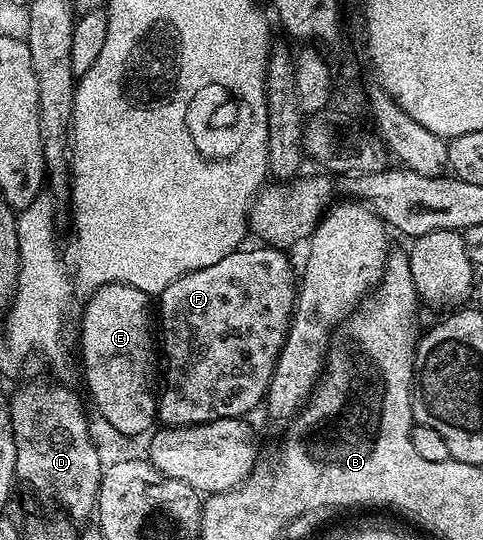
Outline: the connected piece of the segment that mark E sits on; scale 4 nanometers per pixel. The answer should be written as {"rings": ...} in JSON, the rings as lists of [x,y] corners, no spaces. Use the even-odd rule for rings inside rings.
{"rings":[[[120,282],[105,284],[94,290],[81,310],[83,331],[79,334],[79,350],[83,353],[83,378],[87,381],[91,402],[101,416],[125,434],[146,435],[157,422],[157,394],[155,390],[151,391],[155,386],[157,338],[154,333],[151,335],[151,316],[153,320],[152,299],[141,292],[141,288]]]}

